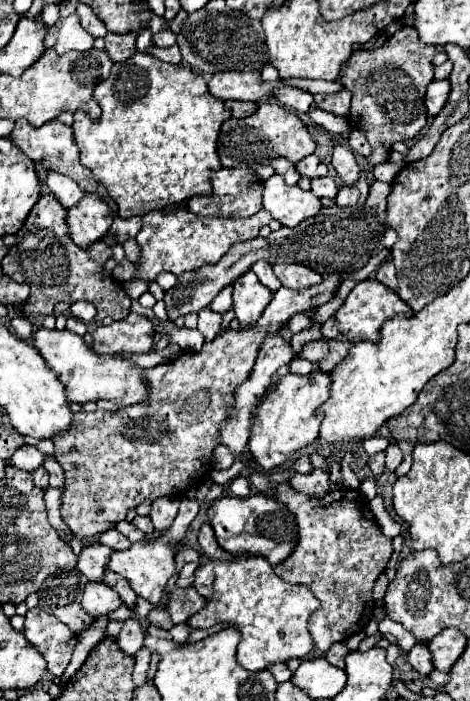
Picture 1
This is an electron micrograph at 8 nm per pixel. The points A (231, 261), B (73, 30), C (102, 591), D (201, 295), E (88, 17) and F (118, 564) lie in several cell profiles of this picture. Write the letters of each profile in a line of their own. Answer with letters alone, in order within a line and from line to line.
A D
B
C
E
F

